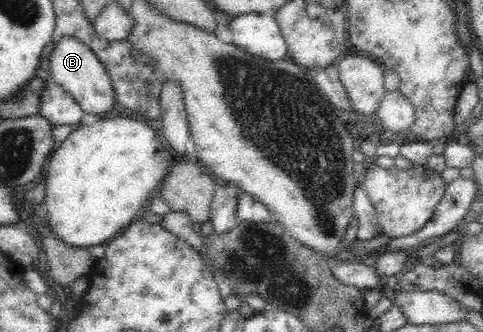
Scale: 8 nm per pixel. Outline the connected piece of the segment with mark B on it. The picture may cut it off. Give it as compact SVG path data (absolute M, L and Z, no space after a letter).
M63 35L52 39L53 47L49 53L49 71L52 80L60 85L72 98L75 98L83 113L97 115L99 118L109 115L115 107L115 96L111 78L103 67L101 60L79 38Z

